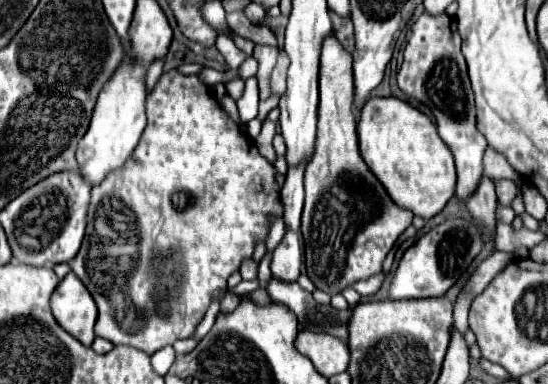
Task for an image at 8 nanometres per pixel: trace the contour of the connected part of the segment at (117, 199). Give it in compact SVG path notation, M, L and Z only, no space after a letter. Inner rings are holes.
M169 70L165 72L159 82L155 84L155 88L149 92L147 96L147 128L135 148L135 152L131 154L131 158L119 168L113 170L111 174L105 176L105 180L97 186L93 186L91 190L91 206L89 206L89 214L87 214L87 230L85 230L85 238L81 244L81 250L77 252L77 256L69 262L71 270L77 274L77 278L87 286L87 290L91 292L97 308L99 308L99 318L95 324L95 336L105 338L113 344L125 344L125 346L133 346L145 354L153 354L159 348L171 346L175 340L185 340L191 338L195 334L195 328L199 326L199 322L203 320L209 304L213 300L221 300L227 292L227 278L239 270L241 262L253 256L253 250L259 242L267 240L269 234L269 226L271 226L271 216L282 217L283 205L280 200L279 182L277 182L277 168L271 166L257 150L255 142L249 140L249 136L239 130L239 126L235 126L229 116L221 110L221 106L217 104L217 100L209 94L209 88L205 84L199 82L197 76L183 76L177 70ZM131 222L135 222L137 230L139 230L139 264L135 266L133 274L131 272L131 264L129 264L129 240L131 240Z

